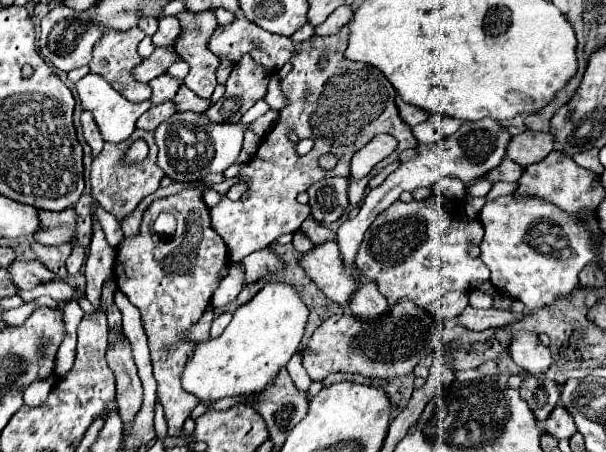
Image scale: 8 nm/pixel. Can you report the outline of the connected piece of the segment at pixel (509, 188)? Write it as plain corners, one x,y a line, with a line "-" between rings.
498,181
492,184
492,188
490,192
486,196
486,200
494,200
500,196
506,196
509,194
513,194
517,189
518,184
517,182
508,183
503,181

